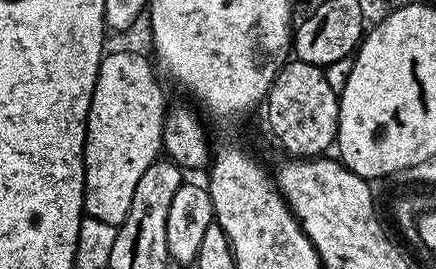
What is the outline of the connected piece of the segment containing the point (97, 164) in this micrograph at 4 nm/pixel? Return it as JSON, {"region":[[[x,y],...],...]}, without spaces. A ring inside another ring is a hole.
{"region":[[[134,50],[109,51],[100,59],[84,141],[84,211],[89,218],[119,227],[142,174],[161,155],[166,105],[157,79],[151,59]]]}

